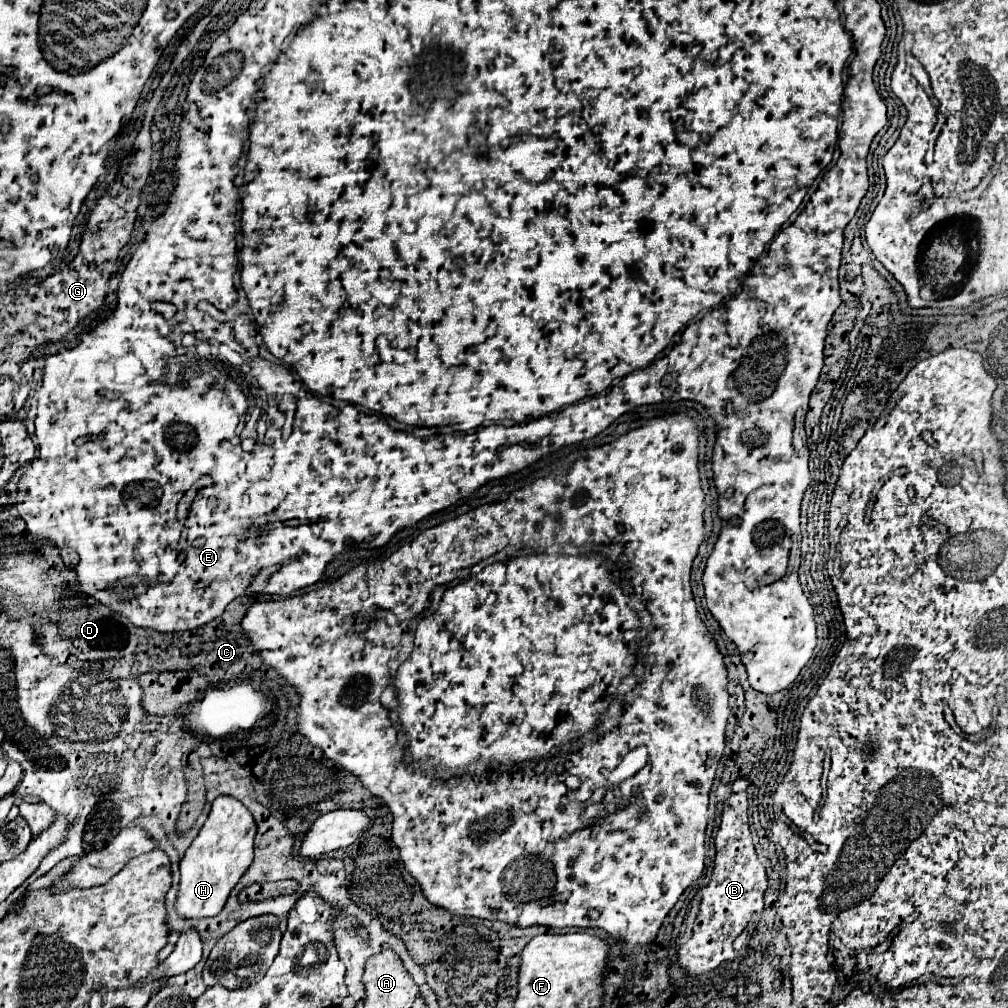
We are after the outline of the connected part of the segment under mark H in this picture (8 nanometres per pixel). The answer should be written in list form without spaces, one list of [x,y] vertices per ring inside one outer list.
[[[218,796],[212,802],[212,810],[180,860],[180,886],[176,896],[176,912],[184,920],[200,920],[216,916],[230,896],[230,890],[238,884],[254,858],[254,834],[256,824],[246,806],[232,796]]]

